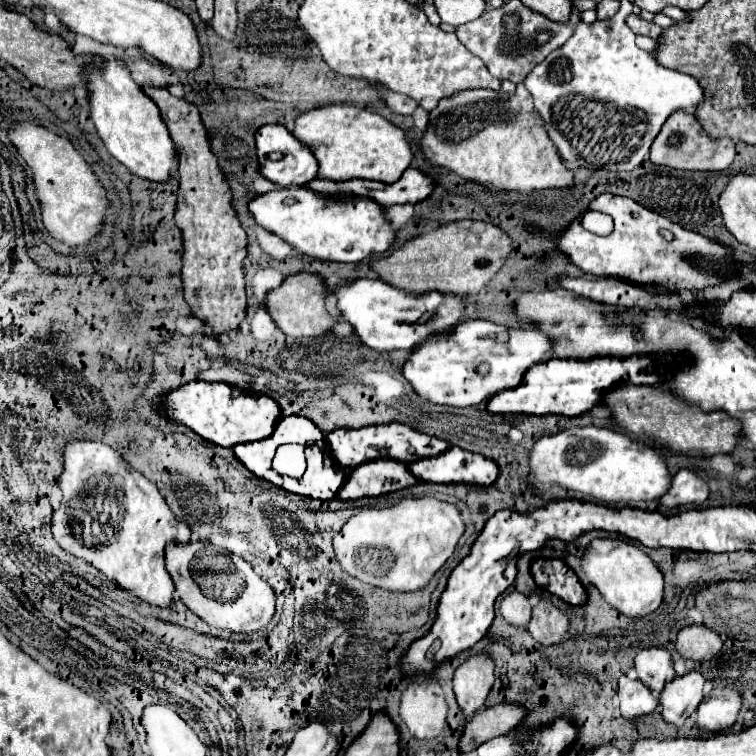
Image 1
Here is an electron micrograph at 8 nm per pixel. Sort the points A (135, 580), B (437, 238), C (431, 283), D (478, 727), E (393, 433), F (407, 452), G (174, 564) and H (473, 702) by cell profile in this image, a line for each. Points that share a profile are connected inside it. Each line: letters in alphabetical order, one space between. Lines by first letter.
A
B C
D
E F
G
H

